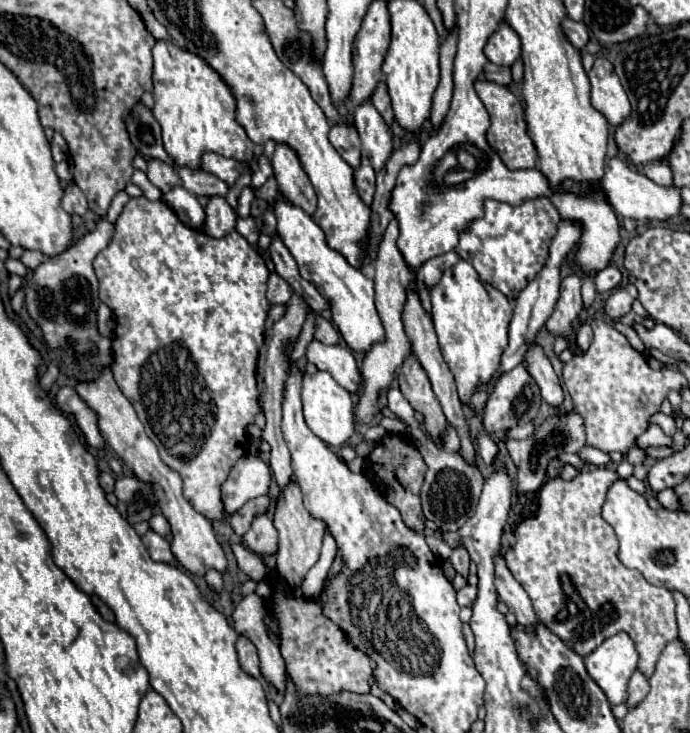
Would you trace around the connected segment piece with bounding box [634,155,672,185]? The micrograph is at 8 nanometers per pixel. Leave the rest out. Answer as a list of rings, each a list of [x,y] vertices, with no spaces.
[[[670,155],[650,161],[650,163],[644,163],[644,165],[634,165],[634,169],[660,185],[672,185],[672,169],[670,169],[668,159],[670,159]]]

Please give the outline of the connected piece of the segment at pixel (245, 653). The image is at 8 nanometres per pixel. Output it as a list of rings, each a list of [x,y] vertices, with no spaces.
[[[240,637],[240,639],[236,641],[236,651],[238,651],[238,661],[240,661],[242,671],[248,673],[248,675],[254,677],[254,679],[262,679],[256,647],[254,647],[246,637]]]

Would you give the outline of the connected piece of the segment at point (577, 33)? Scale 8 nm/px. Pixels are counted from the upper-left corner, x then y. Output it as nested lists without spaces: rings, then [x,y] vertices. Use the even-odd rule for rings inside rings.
[[[566,17],[562,21],[562,31],[564,31],[564,35],[570,39],[570,43],[576,49],[582,49],[588,43],[588,31],[586,31],[586,25],[584,23],[578,23],[578,21]]]

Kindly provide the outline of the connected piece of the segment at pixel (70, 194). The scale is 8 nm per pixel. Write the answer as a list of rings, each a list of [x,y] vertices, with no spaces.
[[[70,183],[70,185],[64,189],[62,207],[64,207],[64,211],[70,213],[70,215],[80,215],[80,217],[84,217],[84,213],[88,211],[88,203],[86,203],[86,197],[84,197],[84,193],[80,191],[78,185]]]

